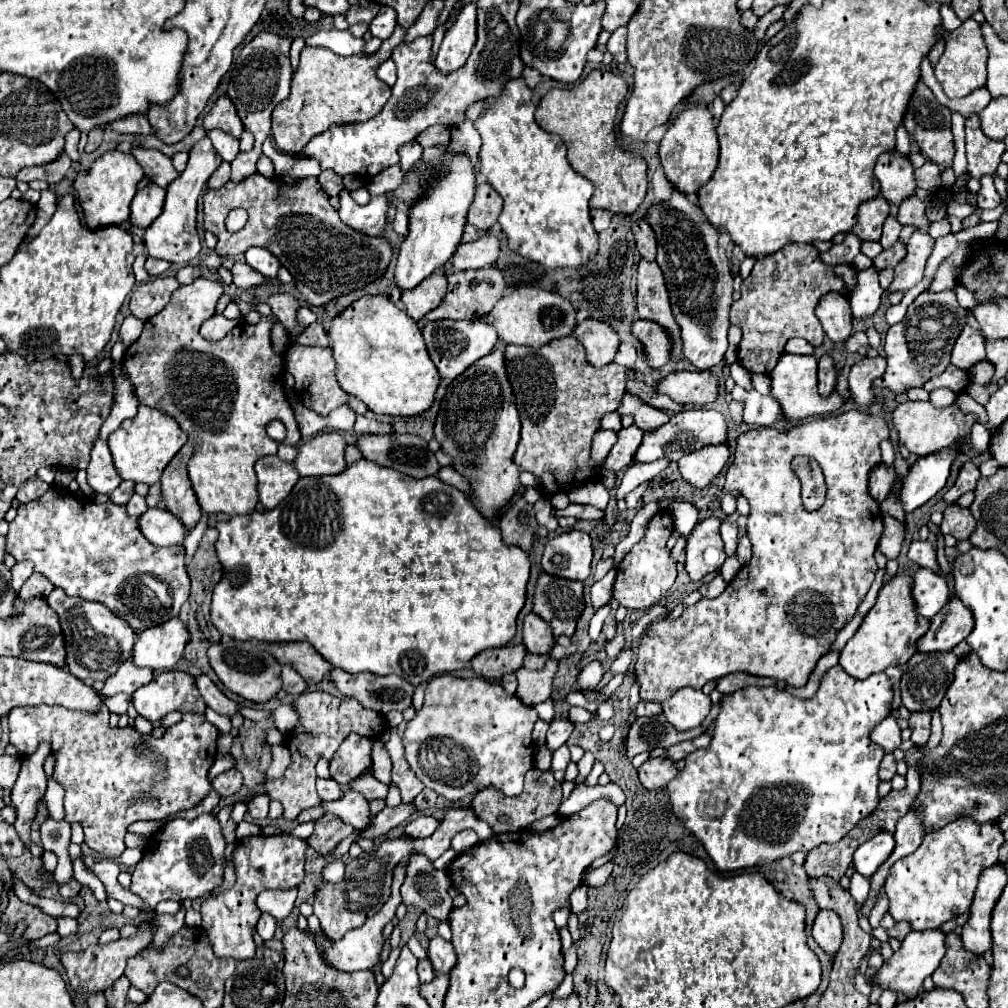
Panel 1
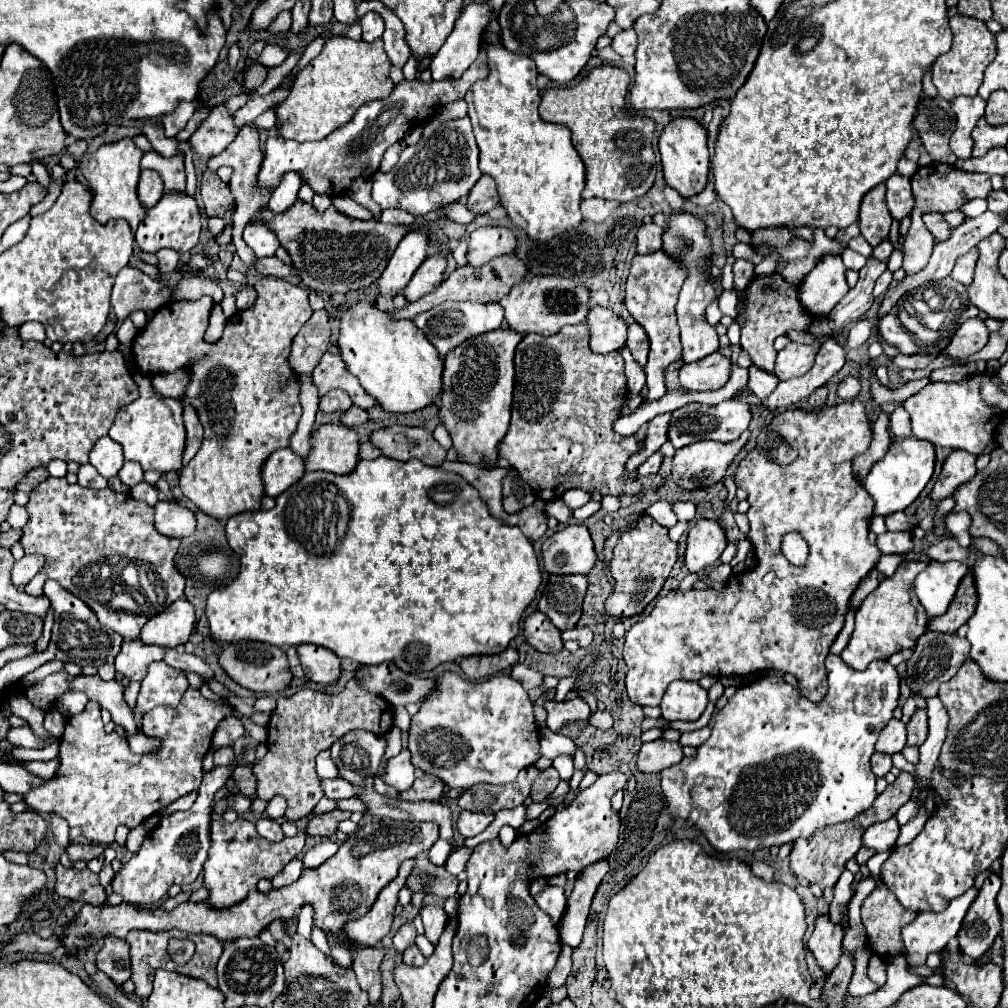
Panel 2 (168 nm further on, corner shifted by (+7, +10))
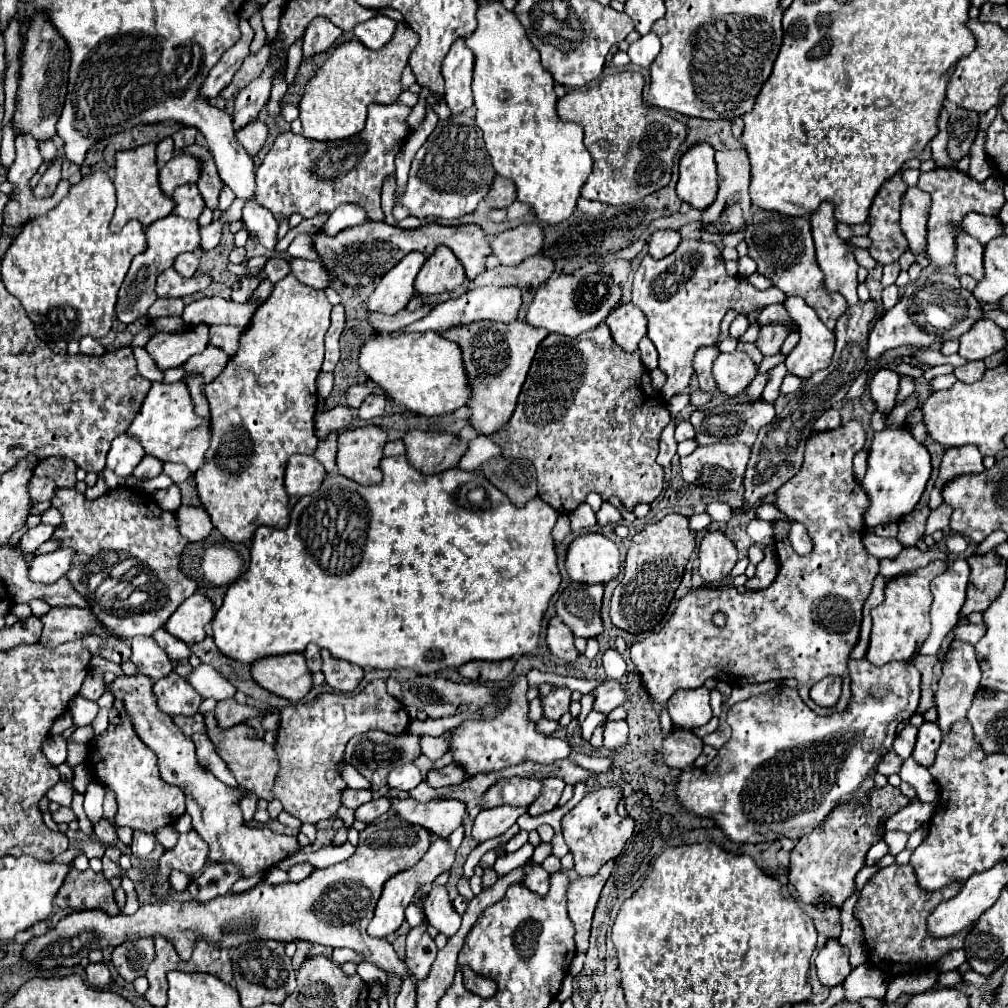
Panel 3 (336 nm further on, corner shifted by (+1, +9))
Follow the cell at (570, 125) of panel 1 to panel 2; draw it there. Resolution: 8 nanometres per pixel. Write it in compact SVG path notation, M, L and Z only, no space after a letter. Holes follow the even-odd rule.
M597 66L573 88L547 88L539 114L547 122L565 124L573 134L573 146L581 154L587 180L583 198L631 202L643 196L655 182L657 162L653 150L653 118L631 114L625 104L631 78L623 68Z

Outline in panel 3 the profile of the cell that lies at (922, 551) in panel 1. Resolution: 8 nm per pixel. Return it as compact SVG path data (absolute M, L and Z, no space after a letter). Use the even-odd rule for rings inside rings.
M865 533L865 547L877 559L891 559L891 557L897 557L903 551L903 545L895 537L883 539L883 537L877 537L877 535L871 535L871 533Z

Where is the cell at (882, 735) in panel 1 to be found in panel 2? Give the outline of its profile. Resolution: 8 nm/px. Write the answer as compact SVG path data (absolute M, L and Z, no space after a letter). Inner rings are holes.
M889 720L889 724L881 730L879 740L875 750L881 754L891 756L891 752L901 752L905 748L905 740L907 740L907 732L905 732L905 724L901 720Z

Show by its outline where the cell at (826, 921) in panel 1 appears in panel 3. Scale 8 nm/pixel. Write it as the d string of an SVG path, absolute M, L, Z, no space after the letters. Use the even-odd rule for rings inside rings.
M829 939L817 953L815 959L817 975L823 985L837 985L843 983L845 977L851 973L849 965L849 949L841 945L837 939Z

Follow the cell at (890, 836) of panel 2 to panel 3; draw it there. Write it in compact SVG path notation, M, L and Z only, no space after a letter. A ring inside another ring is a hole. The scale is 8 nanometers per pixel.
M915 799L913 803L909 803L907 807L903 807L901 811L897 811L895 815L891 815L885 823L887 831L903 831L903 833L913 833L915 829L919 829L925 821L929 821L933 815L933 805L921 803L919 799Z

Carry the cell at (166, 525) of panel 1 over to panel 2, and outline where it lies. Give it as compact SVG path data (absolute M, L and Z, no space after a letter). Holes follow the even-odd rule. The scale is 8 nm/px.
M159 500L155 506L155 528L169 538L185 538L195 532L195 512L177 502Z

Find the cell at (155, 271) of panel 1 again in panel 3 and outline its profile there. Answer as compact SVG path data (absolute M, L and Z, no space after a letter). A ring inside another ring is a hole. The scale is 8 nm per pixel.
M181 253L173 263L177 273L183 275L183 277L193 277L195 271L197 271L197 265L199 265L199 255L197 253Z

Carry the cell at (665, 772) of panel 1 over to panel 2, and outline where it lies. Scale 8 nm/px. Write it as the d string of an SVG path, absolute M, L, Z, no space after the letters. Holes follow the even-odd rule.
M663 738L643 744L637 766L641 772L661 772L683 760L683 746L679 742L667 742Z

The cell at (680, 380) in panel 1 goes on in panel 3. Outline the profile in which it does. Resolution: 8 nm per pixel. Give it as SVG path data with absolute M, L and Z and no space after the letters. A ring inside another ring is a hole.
M741 351L721 353L713 363L713 379L717 387L729 395L737 397L755 379L757 365Z

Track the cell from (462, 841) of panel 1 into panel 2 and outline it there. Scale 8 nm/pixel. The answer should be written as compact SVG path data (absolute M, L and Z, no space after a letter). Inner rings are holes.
M461 812L459 820L457 820L457 828L465 838L477 836L481 834L491 822L493 822L495 814L483 814L483 812Z

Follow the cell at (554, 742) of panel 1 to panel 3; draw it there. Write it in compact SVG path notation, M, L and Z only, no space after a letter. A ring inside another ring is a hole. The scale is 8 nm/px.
M603 681L599 687L591 691L593 695L593 709L599 713L609 713L611 709L623 705L625 701L625 689L617 681Z

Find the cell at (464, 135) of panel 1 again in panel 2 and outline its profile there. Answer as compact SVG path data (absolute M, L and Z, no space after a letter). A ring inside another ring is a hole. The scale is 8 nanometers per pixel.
M431 118L423 126L421 140L401 152L399 164L391 172L373 174L373 200L381 204L383 210L401 208L413 216L427 216L437 208L445 208L445 204L465 200L479 178L479 150L469 118L449 122Z

